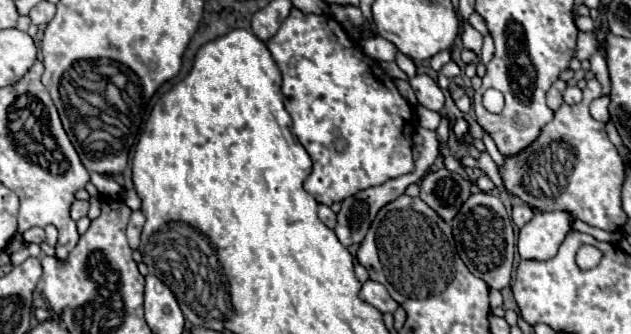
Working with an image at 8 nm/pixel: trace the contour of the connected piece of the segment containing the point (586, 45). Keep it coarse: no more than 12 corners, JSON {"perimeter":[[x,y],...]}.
{"perimeter":[[579,32],[574,57],[583,61],[599,50],[595,32]]}

